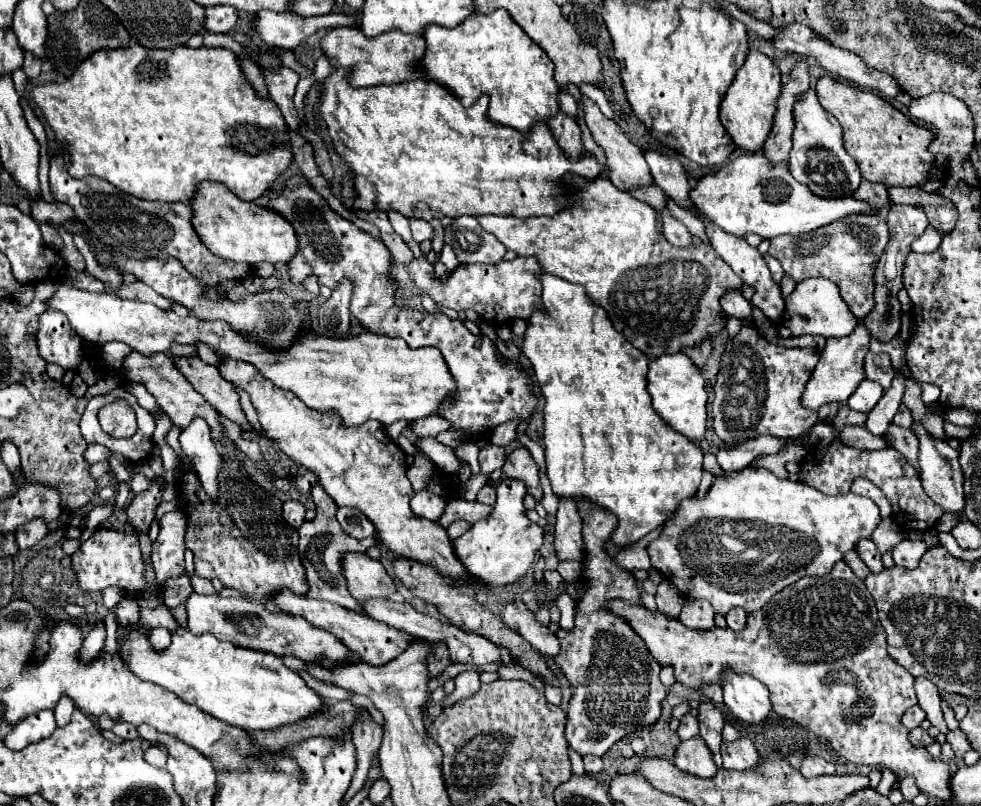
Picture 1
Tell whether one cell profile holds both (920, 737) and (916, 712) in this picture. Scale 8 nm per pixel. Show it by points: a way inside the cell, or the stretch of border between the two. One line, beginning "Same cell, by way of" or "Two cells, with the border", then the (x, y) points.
Two cells, with the border (909, 731), (913, 730), (914, 728), (920, 727)

